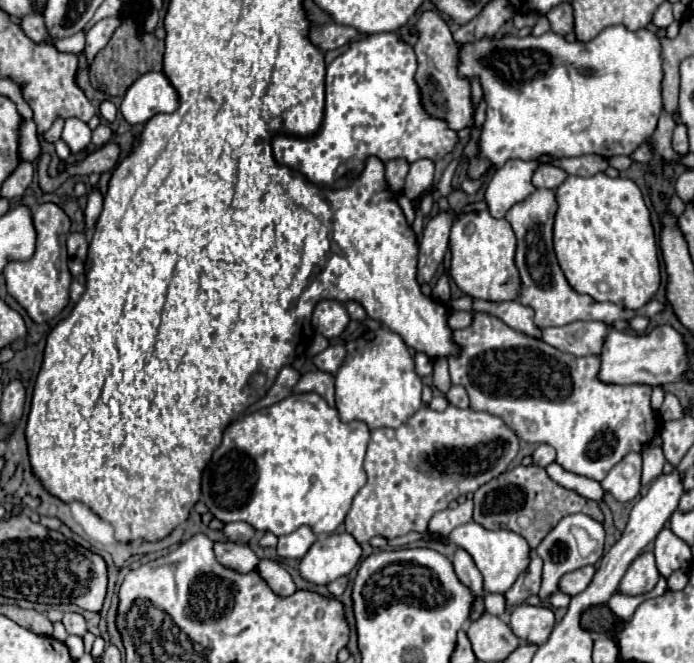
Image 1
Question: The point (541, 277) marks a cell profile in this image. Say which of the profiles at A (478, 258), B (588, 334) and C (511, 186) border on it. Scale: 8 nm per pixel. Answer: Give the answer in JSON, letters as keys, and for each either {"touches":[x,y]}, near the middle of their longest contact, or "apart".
{"A":{"touches":[518,273]},"B":{"touches":[577,320]},"C":{"touches":[518,202]}}

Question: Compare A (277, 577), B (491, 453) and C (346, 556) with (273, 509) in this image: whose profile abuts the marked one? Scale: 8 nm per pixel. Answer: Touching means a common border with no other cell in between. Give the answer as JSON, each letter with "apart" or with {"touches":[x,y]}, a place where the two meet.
{"A":"apart","B":{"touches":[365,475]},"C":{"touches":[328,534]}}

